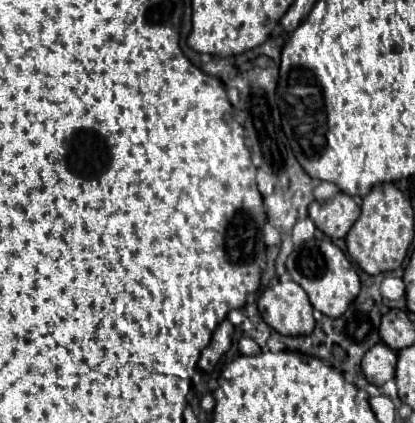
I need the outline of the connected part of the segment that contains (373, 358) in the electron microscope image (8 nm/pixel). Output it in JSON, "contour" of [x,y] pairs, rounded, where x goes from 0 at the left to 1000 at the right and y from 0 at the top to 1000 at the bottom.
{"contour":[[[911,809],[872,846],[872,879],[877,879],[877,889],[882,889],[882,898],[892,908],[916,917],[925,903],[949,894],[949,879],[954,879],[954,832],[940,827],[925,809]]]}

